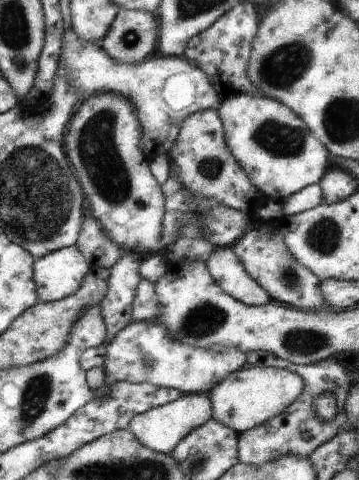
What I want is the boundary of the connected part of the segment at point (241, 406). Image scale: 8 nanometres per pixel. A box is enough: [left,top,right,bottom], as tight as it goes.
[208,365,303,435]

